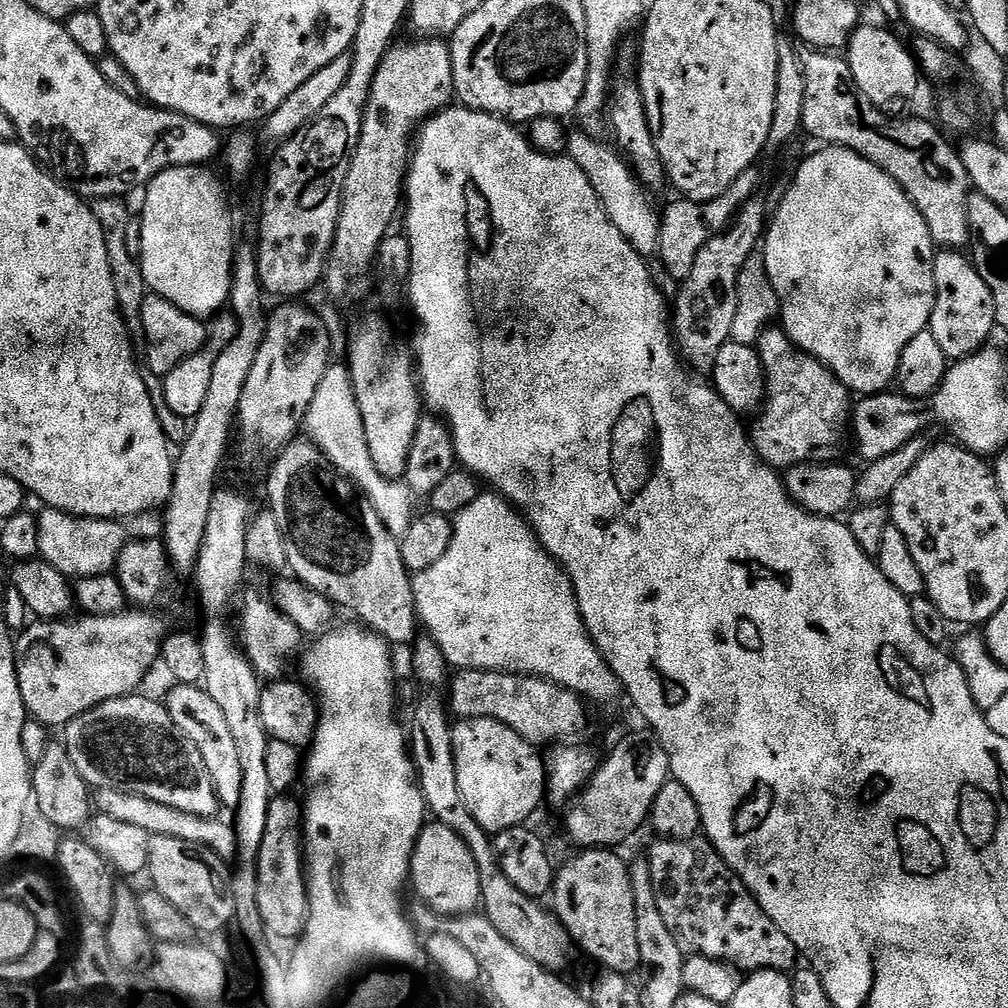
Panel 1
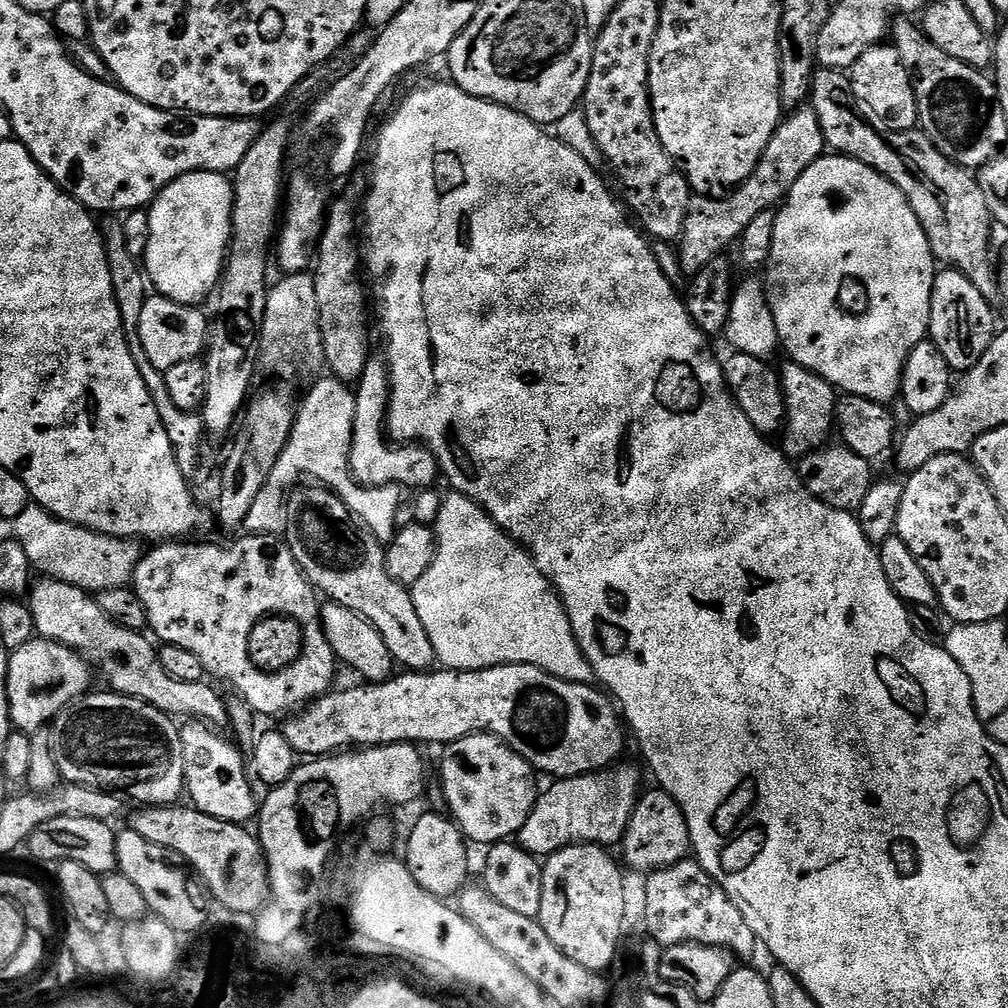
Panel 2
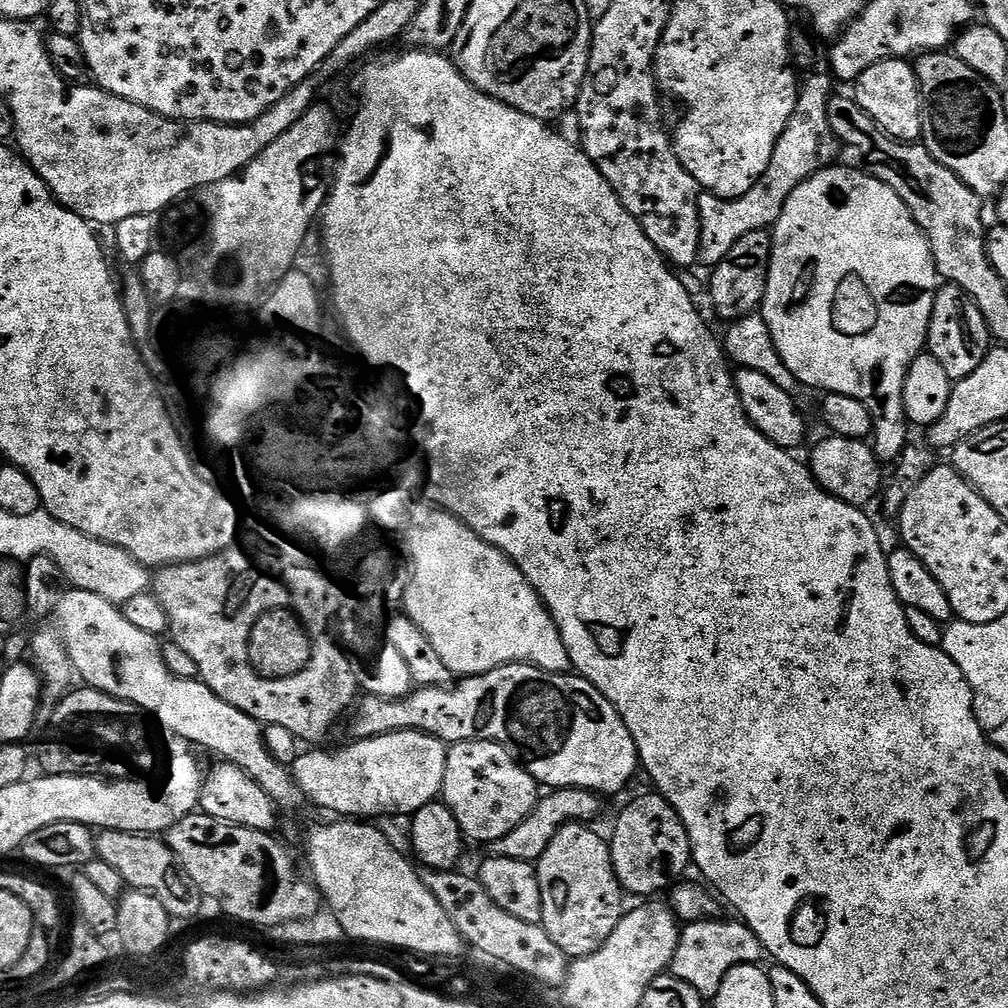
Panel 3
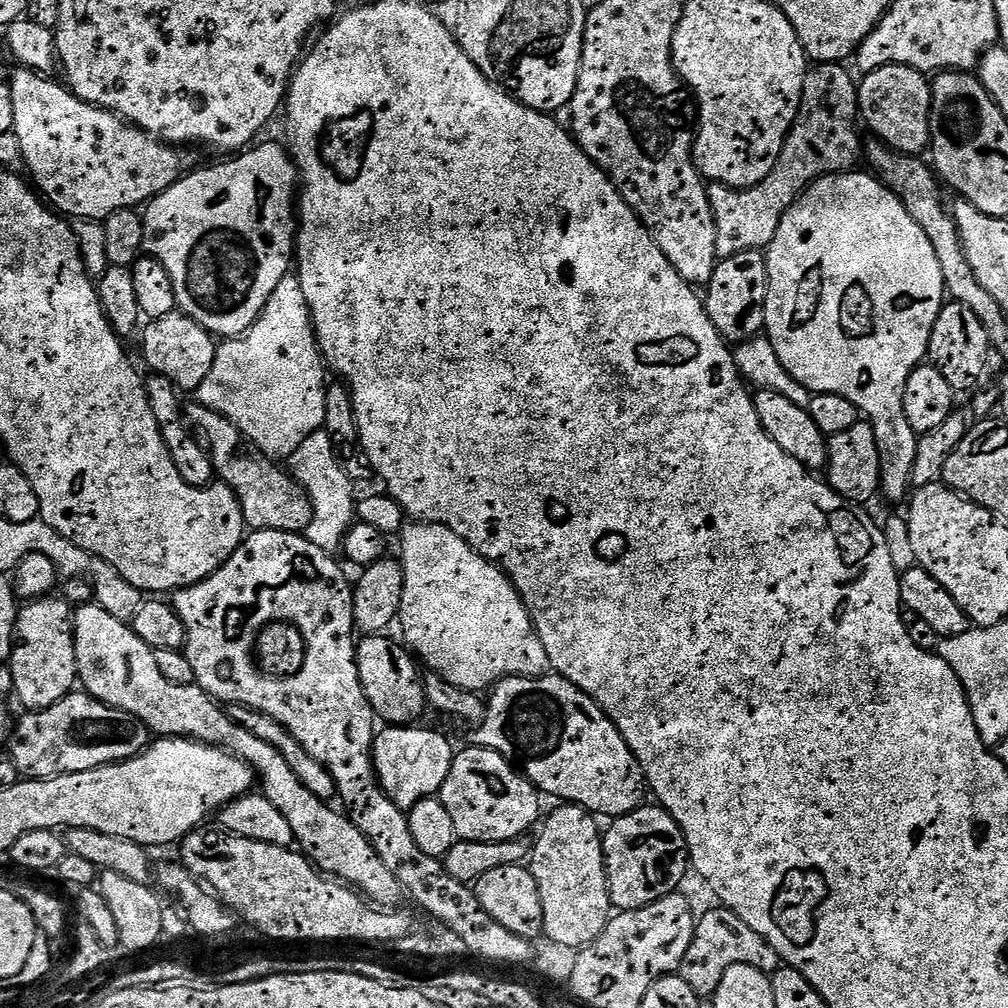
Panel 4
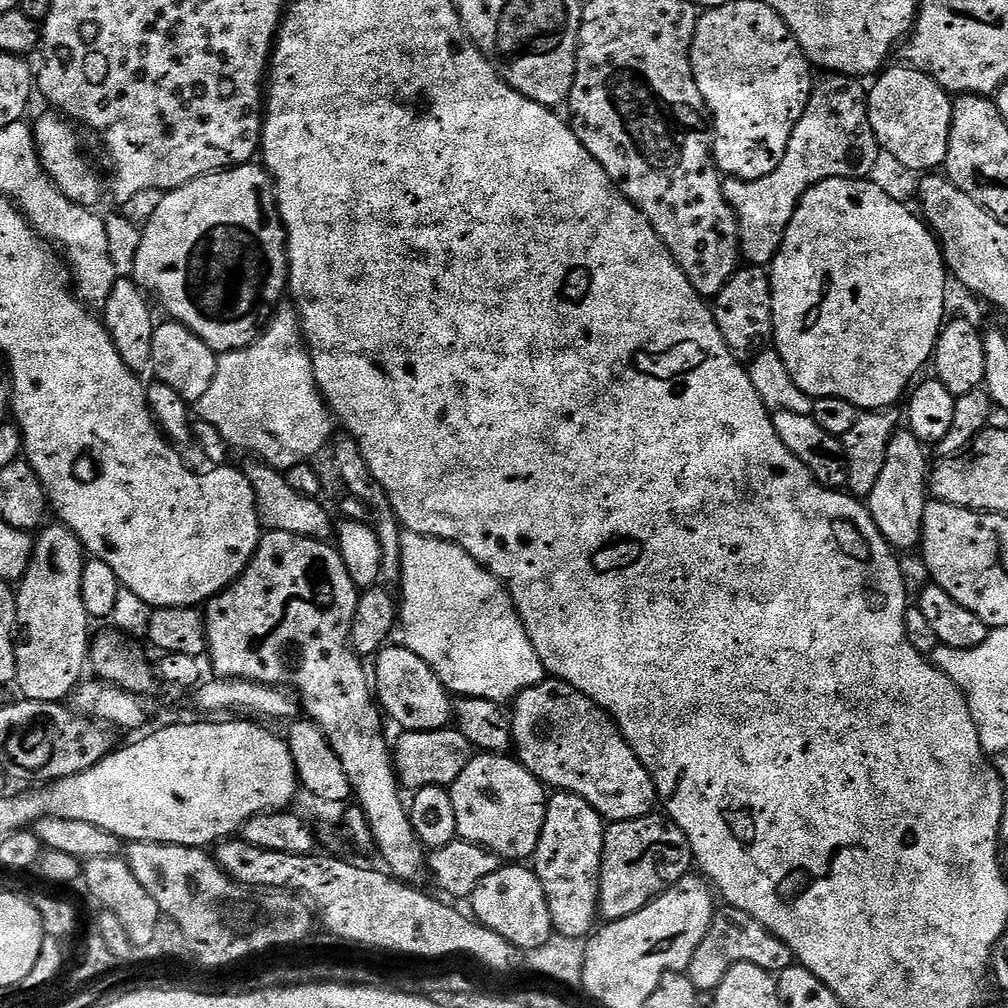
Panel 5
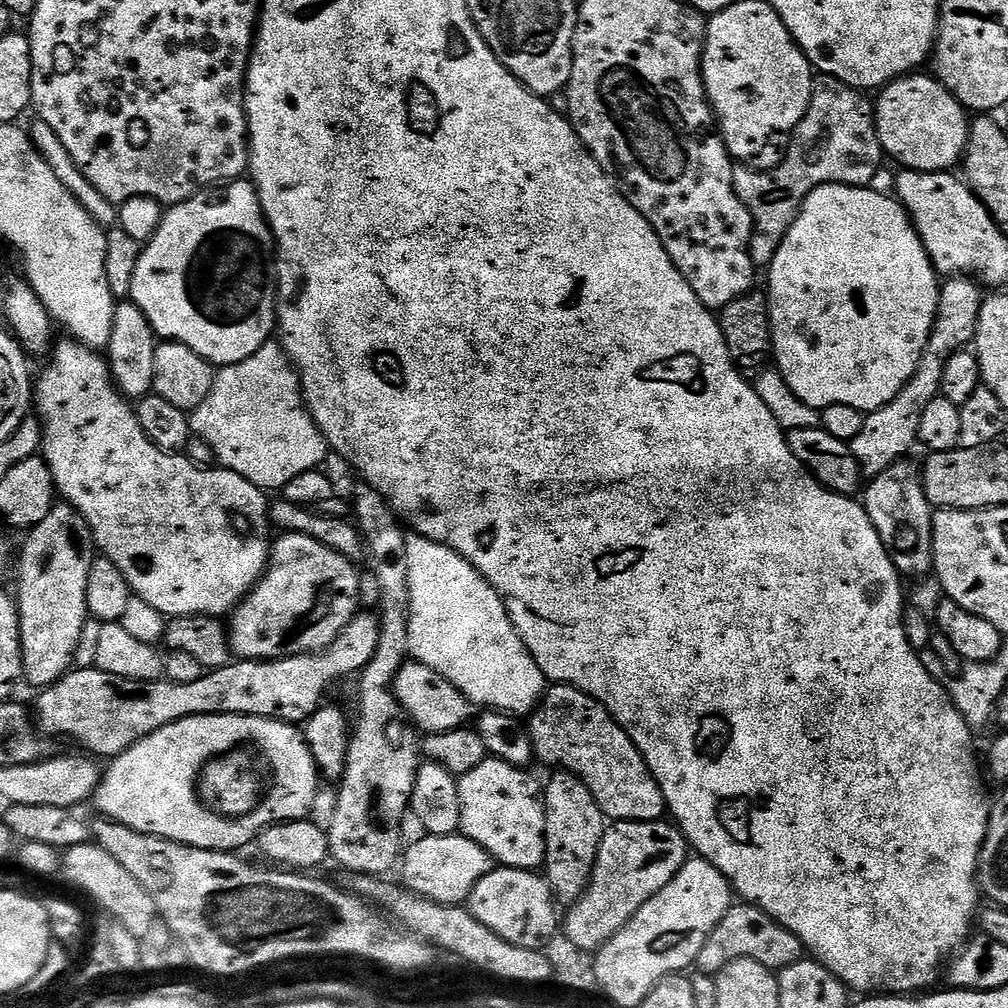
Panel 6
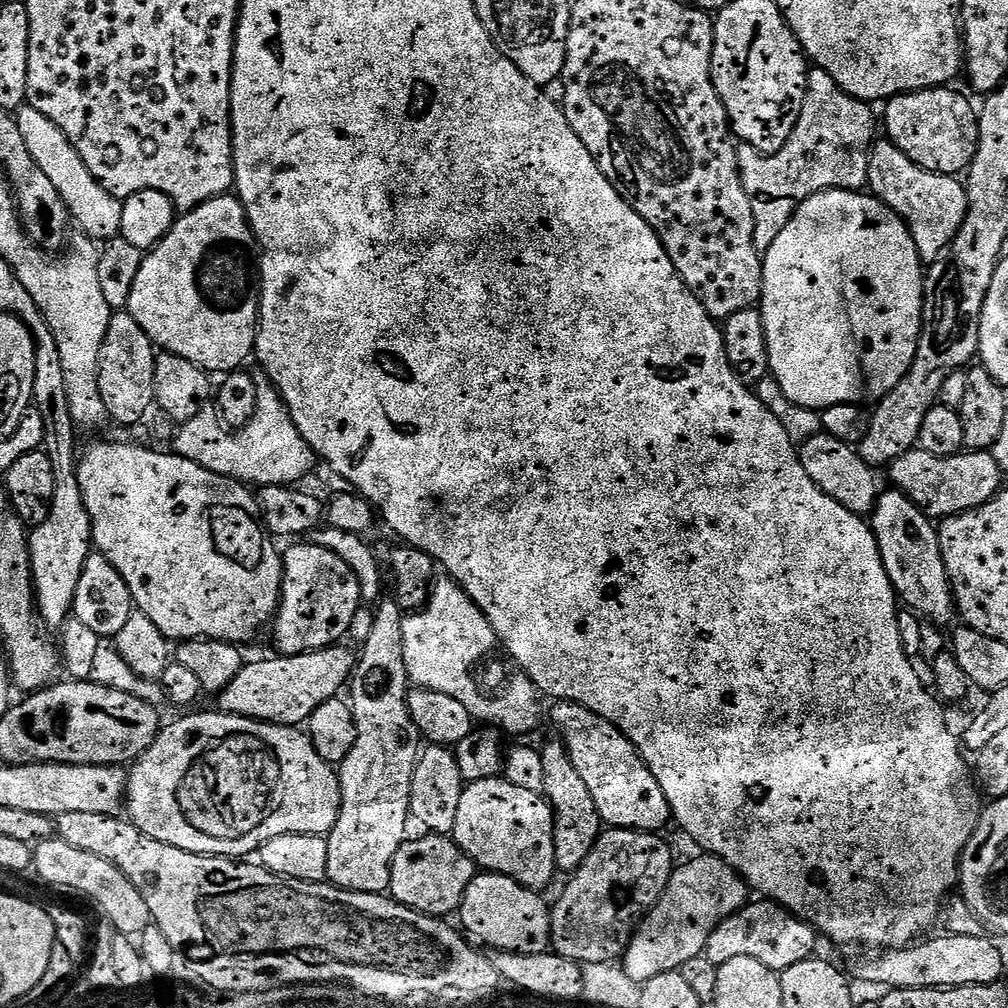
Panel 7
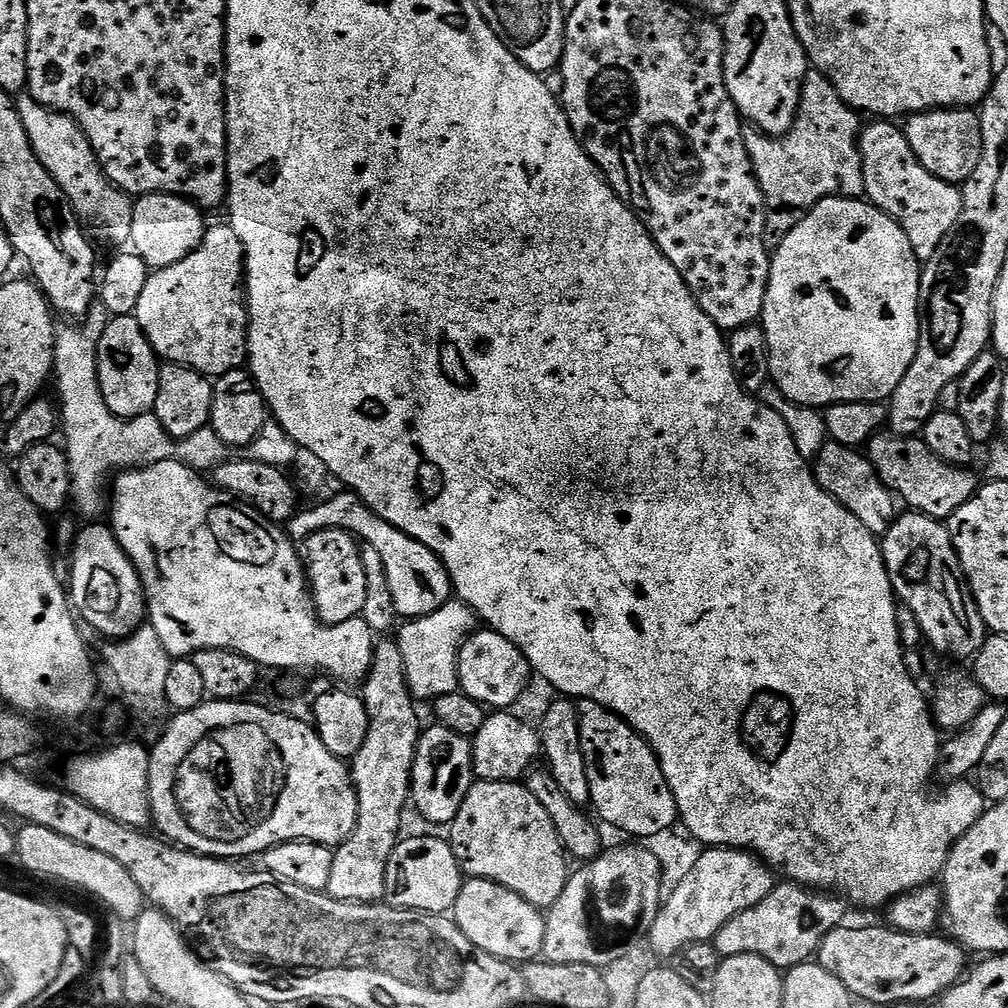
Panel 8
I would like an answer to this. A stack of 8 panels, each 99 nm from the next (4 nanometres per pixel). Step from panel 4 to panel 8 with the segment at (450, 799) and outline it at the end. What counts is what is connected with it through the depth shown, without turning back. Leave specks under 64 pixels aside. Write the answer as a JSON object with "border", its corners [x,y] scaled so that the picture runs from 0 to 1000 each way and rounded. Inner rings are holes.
{"border":[[[472,774],[446,824],[442,832],[461,870],[497,877],[537,903],[554,895],[565,868],[565,853],[546,808],[519,777]]]}

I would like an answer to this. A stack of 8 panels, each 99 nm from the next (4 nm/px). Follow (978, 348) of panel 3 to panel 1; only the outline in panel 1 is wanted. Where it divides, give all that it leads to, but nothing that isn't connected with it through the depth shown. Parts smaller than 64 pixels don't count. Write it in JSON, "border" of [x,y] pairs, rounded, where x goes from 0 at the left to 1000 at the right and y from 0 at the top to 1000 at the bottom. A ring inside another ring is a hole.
{"border":[[[944,248],[930,249],[927,288],[927,304],[920,328],[925,329],[931,343],[935,343],[935,351],[938,351],[941,358],[947,359],[971,349],[981,340],[980,332],[989,328],[990,322],[982,284],[974,280],[974,272],[970,272],[963,257]]]}

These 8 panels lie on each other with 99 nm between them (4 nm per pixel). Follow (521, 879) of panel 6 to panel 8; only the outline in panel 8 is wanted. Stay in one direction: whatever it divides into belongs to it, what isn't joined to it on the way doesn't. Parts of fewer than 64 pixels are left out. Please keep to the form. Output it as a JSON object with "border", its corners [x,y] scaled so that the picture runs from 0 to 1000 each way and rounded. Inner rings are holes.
{"border":[[[461,872],[456,878],[456,886],[447,908],[454,923],[458,923],[462,931],[466,931],[468,938],[492,952],[519,958],[539,949],[542,931],[541,906],[514,887],[502,883],[497,877],[485,873]]]}

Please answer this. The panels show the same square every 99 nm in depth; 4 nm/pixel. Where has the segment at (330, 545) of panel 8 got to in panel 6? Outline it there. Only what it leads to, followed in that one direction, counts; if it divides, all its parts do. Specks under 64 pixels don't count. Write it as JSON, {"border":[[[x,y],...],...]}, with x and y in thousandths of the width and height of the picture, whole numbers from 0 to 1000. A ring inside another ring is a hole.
{"border":[[[287,528],[285,530],[275,531],[275,533],[275,536],[273,533],[273,535],[269,537],[266,563],[262,570],[259,571],[253,583],[234,600],[224,619],[226,640],[230,643],[231,652],[240,655],[278,655],[282,651],[301,651],[308,647],[320,647],[321,644],[326,643],[331,637],[331,633],[335,633],[337,626],[344,621],[347,617],[347,613],[352,611],[355,606],[353,594],[357,591],[357,575],[353,572],[354,561],[350,559],[350,557],[344,556],[339,550],[335,550],[323,542],[319,542],[314,536],[307,532]]]}

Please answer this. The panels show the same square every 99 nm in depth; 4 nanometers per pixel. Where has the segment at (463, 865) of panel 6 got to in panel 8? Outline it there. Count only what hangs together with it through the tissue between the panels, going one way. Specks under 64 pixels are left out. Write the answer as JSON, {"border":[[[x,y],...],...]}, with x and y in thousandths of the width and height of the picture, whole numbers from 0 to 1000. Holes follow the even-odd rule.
{"border":[[[409,829],[398,832],[393,842],[387,847],[387,855],[383,859],[383,883],[380,896],[386,901],[395,901],[399,905],[415,905],[418,907],[447,906],[456,886],[458,866],[456,856],[443,832],[433,829]]]}

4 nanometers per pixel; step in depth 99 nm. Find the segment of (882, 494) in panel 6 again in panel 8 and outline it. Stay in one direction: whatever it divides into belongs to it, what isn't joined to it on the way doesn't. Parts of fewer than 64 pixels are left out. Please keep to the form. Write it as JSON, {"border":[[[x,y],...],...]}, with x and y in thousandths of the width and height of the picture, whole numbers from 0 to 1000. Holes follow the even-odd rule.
{"border":[[[901,506],[898,509],[898,512],[897,509],[890,511],[889,516],[875,533],[877,561],[885,578],[885,586],[889,588],[889,594],[894,600],[906,606],[920,642],[937,653],[945,651],[948,655],[963,656],[977,637],[978,624],[972,606],[967,601],[962,602],[958,576],[953,568],[948,548],[944,545],[944,535],[940,525],[934,517],[915,512],[912,508]]]}

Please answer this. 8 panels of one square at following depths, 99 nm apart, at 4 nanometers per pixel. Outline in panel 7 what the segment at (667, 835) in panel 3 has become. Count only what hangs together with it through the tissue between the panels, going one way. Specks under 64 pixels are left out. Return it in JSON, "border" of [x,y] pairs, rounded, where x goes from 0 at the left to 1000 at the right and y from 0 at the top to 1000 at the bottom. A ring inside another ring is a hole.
{"border":[[[624,821],[596,824],[589,843],[585,843],[581,855],[577,855],[577,859],[566,866],[564,873],[567,874],[561,879],[556,894],[547,902],[547,939],[551,947],[561,948],[574,957],[611,954],[618,949],[627,926],[659,888],[669,864],[667,841],[657,830],[649,825],[630,825]]]}

